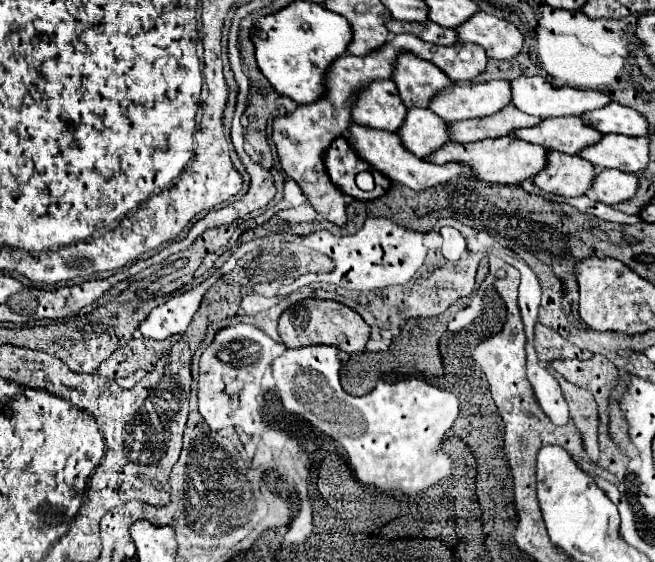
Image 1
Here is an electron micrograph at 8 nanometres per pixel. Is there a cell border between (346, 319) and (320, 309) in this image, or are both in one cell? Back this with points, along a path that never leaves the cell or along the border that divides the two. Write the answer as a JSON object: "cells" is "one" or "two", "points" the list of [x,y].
{"cells":"one","points":[[333,313]]}

